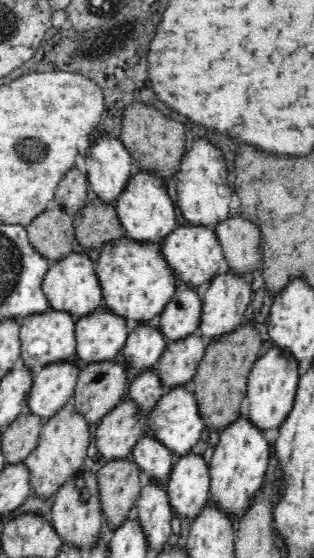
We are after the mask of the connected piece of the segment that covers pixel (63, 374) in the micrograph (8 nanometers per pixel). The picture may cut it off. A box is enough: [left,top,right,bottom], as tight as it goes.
[28,363,80,424]

